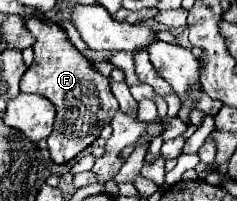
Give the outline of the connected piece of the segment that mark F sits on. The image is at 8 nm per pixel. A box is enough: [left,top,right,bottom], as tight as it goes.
[20,17,118,163]

